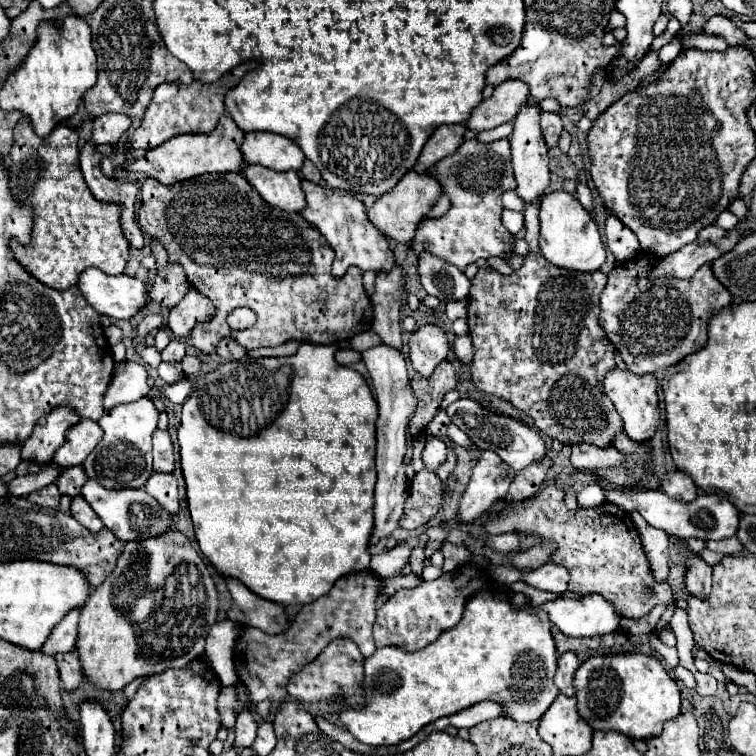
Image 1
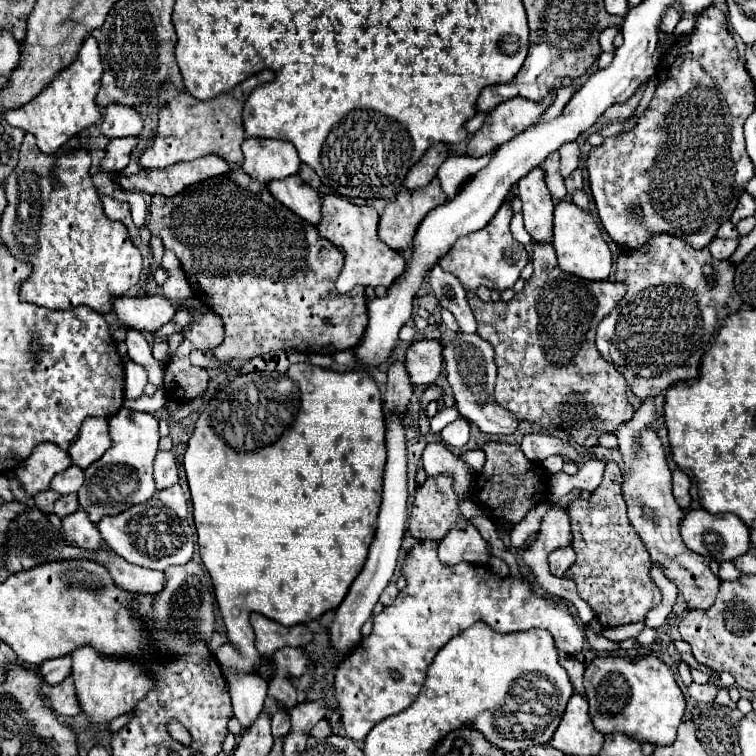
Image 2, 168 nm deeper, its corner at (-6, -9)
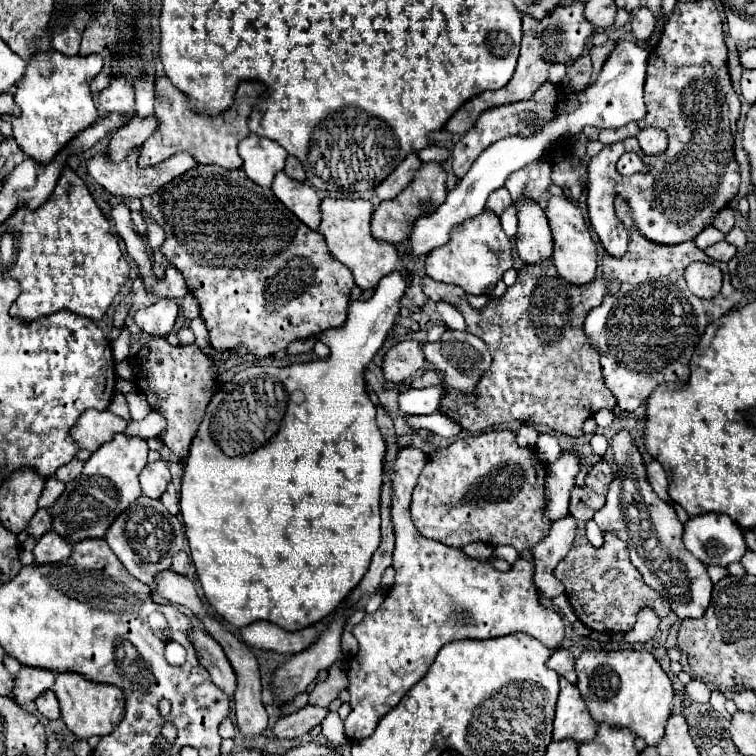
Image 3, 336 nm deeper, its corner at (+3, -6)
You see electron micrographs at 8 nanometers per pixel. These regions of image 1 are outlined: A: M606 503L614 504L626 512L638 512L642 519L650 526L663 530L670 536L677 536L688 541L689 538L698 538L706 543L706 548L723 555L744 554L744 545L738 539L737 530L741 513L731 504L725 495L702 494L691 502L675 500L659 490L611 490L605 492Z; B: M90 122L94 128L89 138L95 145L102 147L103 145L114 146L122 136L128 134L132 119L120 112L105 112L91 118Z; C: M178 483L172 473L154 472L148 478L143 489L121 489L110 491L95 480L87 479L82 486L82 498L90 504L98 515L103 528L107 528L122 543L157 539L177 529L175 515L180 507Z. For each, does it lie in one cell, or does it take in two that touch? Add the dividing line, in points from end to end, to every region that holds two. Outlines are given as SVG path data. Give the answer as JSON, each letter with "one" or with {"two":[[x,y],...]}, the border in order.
{"A":{"two":[[734,535],[719,539],[705,541]]},"B":"one","C":{"two":[[142,489],[147,491],[174,515]]}}

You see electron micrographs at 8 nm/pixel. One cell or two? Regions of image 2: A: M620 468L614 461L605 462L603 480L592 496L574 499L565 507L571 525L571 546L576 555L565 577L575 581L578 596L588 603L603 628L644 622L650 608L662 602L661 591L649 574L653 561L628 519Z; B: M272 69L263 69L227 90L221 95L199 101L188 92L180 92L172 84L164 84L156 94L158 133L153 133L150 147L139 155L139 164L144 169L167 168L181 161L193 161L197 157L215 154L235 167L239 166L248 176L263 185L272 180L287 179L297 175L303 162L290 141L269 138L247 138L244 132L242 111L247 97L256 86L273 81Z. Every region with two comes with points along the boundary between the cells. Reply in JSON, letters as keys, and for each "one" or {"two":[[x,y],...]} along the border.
{"A":"one","B":{"two":[[246,137],[240,144],[243,158],[239,166]]}}

